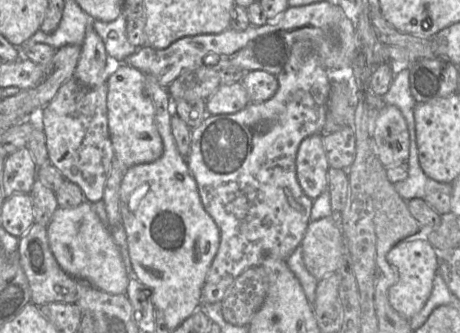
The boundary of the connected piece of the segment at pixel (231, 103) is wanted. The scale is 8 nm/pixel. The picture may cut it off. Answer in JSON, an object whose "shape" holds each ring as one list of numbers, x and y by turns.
{"shape":[[240,80,231,84,220,84,205,104,208,114,228,114,238,112,249,103,247,91]]}

